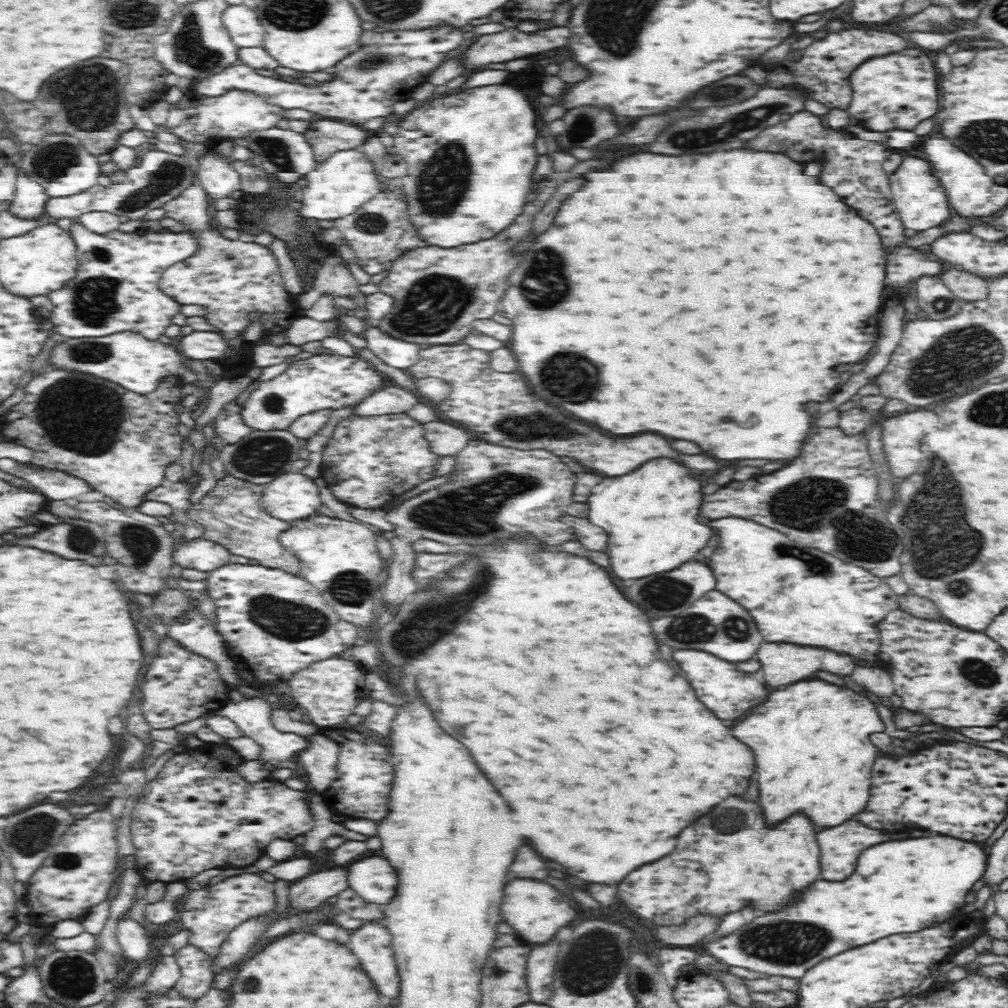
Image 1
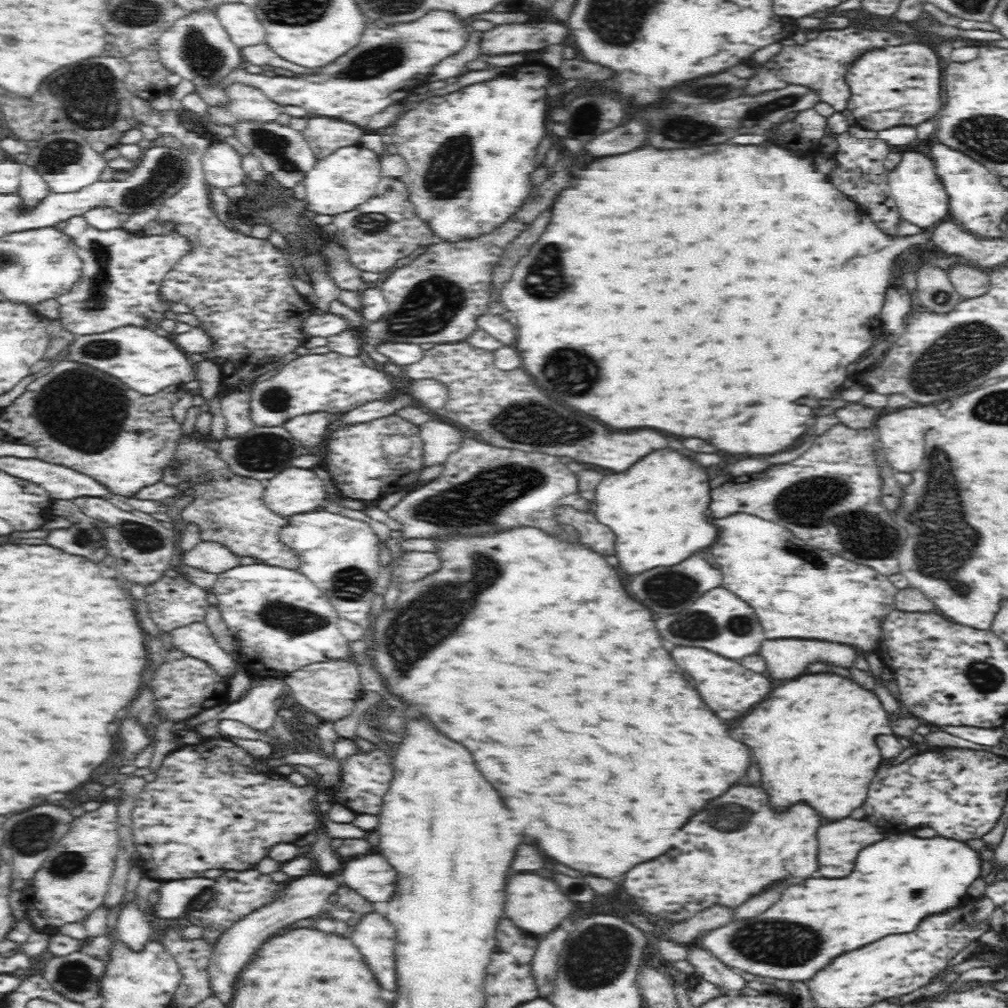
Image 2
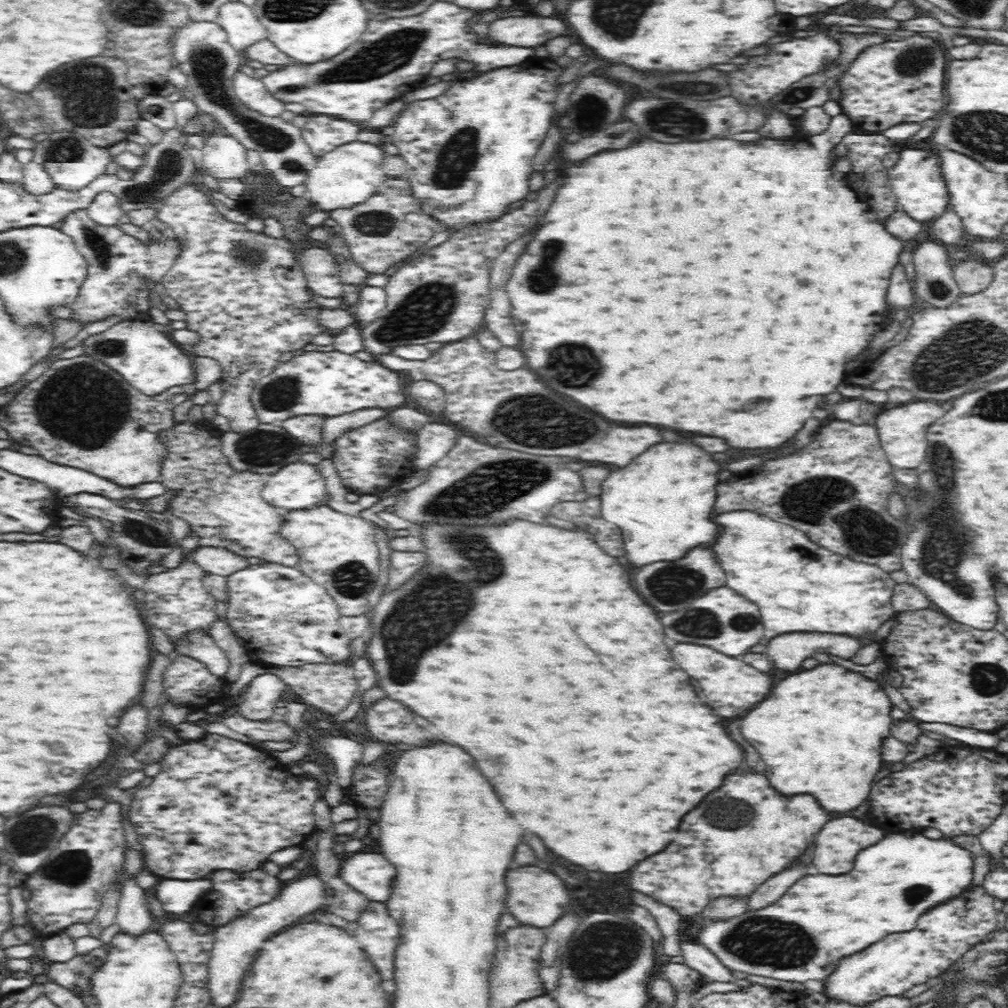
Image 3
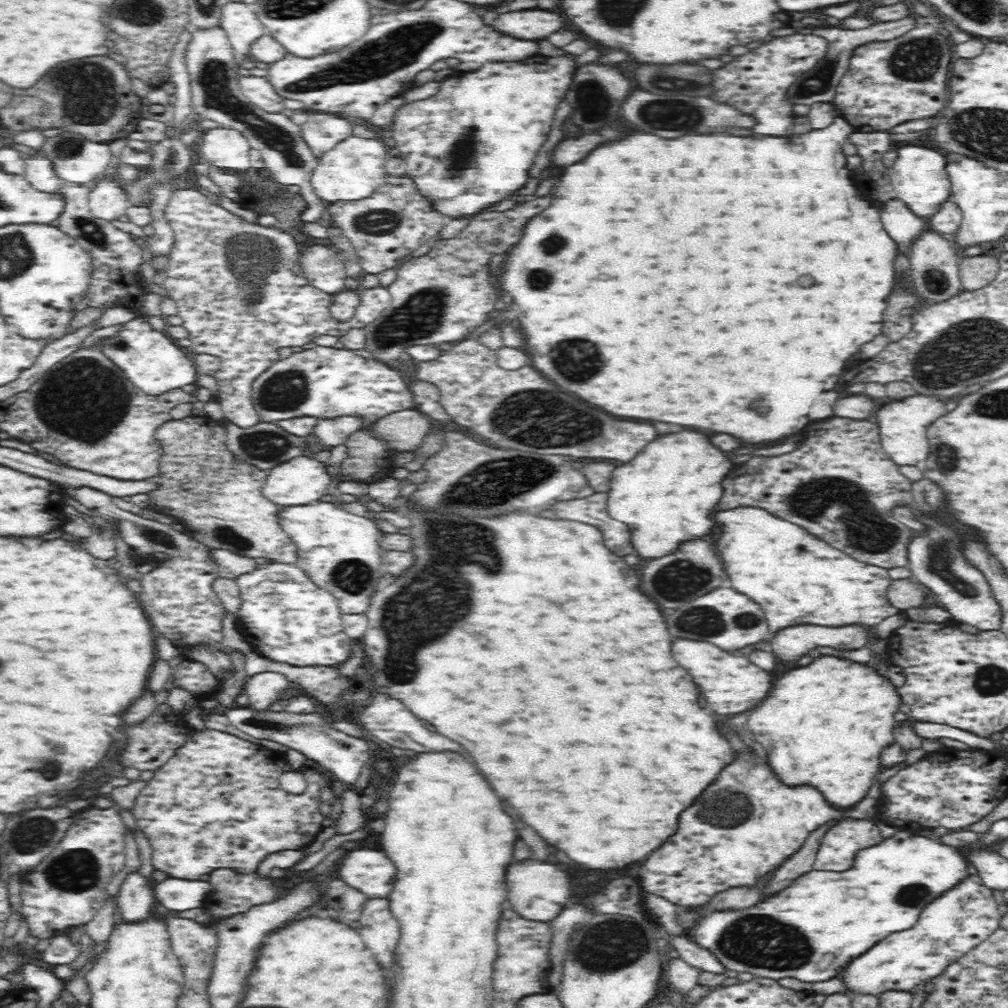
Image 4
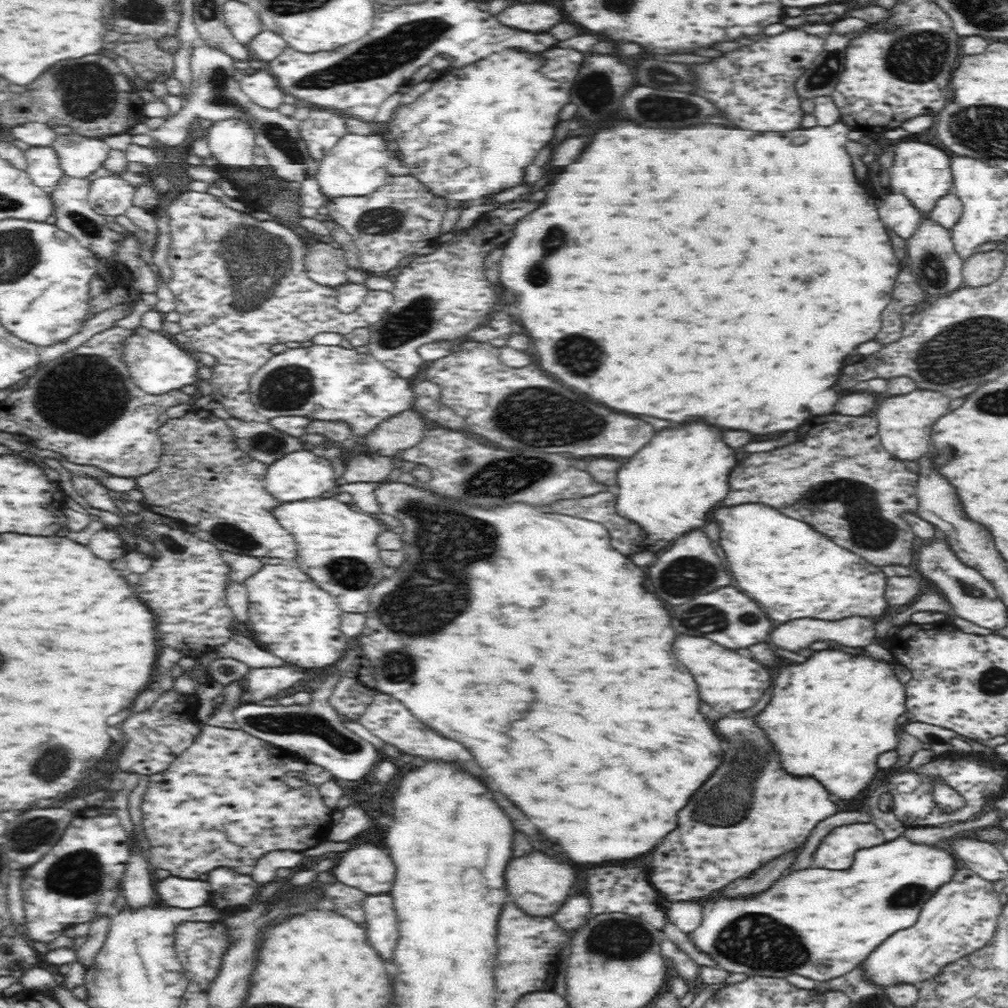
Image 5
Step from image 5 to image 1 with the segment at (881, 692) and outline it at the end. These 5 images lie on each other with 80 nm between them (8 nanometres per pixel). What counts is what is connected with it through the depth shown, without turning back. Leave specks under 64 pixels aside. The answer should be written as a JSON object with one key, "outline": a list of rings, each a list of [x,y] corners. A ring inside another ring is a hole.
{"outline":[[[804,680],[784,690],[774,690],[766,702],[752,708],[750,714],[732,728],[732,734],[748,744],[756,756],[758,784],[760,784],[760,806],[768,824],[778,824],[794,812],[806,812],[812,822],[820,828],[838,826],[858,814],[870,796],[872,762],[876,760],[878,748],[866,740],[872,732],[884,732],[886,725],[874,710],[876,706],[866,696],[856,694],[846,686],[830,686],[824,680]]]}

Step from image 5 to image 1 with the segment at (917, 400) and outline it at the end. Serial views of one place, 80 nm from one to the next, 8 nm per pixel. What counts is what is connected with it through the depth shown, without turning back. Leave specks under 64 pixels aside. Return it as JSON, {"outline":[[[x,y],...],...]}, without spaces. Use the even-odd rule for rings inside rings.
{"outline":[[[920,410],[920,412],[906,412],[900,416],[896,414],[878,424],[882,430],[882,446],[892,476],[906,478],[918,470],[918,464],[920,464],[920,446],[918,444],[922,444],[922,438],[928,434],[928,430],[934,428],[936,422],[938,422],[938,416],[934,412]]]}

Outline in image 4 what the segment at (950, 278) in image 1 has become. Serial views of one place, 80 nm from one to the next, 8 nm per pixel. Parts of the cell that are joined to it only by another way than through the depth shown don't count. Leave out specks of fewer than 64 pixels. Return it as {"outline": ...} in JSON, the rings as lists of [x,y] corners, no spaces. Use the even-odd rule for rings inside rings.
{"outline":[[[993,255],[964,256],[959,260],[959,275],[964,291],[988,286],[999,270],[999,258]]]}

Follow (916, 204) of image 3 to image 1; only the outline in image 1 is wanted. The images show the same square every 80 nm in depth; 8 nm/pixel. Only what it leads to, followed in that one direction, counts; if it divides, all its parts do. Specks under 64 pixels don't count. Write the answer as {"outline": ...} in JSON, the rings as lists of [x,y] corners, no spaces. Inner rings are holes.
{"outline":[[[906,156],[900,168],[894,174],[890,174],[889,185],[894,206],[906,228],[912,228],[920,233],[939,227],[954,215],[944,188],[939,178],[933,175],[927,160],[916,158],[916,156]]]}

